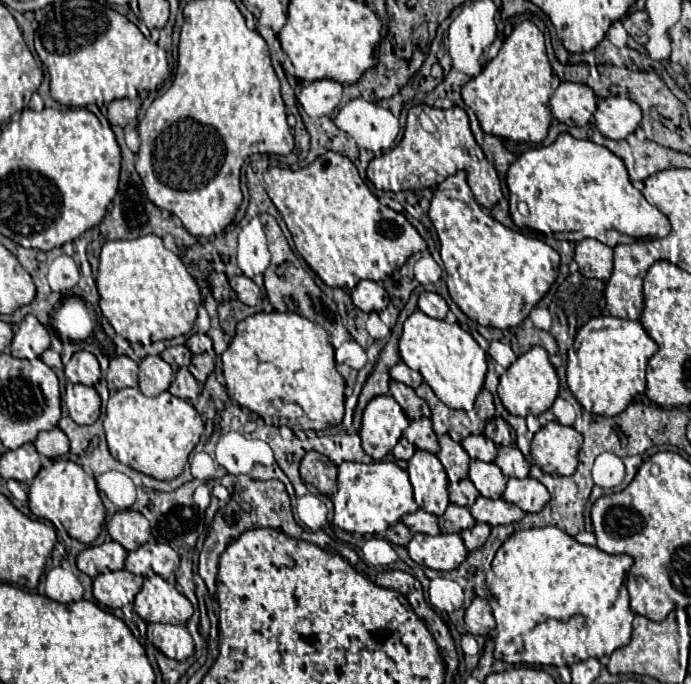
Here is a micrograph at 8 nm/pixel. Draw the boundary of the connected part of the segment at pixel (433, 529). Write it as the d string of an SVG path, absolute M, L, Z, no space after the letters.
M416 510L412 514L406 514L402 518L402 522L408 526L408 530L412 534L430 534L430 536L436 536L440 534L438 530L438 518L426 510Z

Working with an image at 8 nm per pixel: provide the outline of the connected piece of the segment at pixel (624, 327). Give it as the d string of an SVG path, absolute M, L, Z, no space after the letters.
M600 316L590 318L578 330L574 350L576 360L568 362L566 368L568 388L586 412L594 416L618 416L628 408L636 394L644 394L646 366L650 356L654 356L658 350L658 344L654 344L654 340L636 320Z

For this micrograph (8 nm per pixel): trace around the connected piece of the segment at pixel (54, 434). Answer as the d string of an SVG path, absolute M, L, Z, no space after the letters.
M54 428L54 430L48 430L48 432L40 432L38 438L36 438L36 442L34 442L34 446L36 446L36 450L42 456L60 458L60 456L68 454L70 442L68 442L66 434L60 428Z

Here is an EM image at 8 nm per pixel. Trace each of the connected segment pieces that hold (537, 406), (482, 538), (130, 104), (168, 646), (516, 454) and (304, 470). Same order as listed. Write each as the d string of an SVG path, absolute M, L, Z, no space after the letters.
M540 346L528 350L526 354L518 356L518 360L500 376L500 384L498 384L498 396L504 404L504 408L514 414L514 416L540 416L542 412L546 412L556 396L558 396L558 376L556 370L552 368L552 364L548 362L548 352Z
M476 524L474 528L462 532L462 540L464 540L468 550L476 550L486 542L488 534L490 534L490 526L488 524Z
M114 100L108 106L108 122L112 126L126 126L137 119L139 106L133 100Z
M151 623L153 635L151 641L168 658L186 660L194 654L194 642L186 626L182 624Z
M500 446L494 464L508 478L526 478L528 470L530 470L530 464L526 462L526 458L522 456L522 452L516 446L508 446L508 448Z
M308 452L300 462L300 476L302 480L318 490L320 494L334 494L336 492L336 466L326 460L320 452Z

